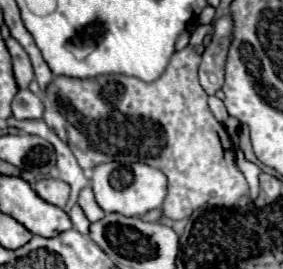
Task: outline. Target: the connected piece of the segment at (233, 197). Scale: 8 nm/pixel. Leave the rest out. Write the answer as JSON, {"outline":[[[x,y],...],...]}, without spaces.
{"outline":[[[198,27],[192,33],[190,45],[176,51],[166,67],[166,71],[152,83],[144,83],[128,75],[102,75],[90,79],[76,79],[66,75],[56,75],[50,85],[40,91],[44,103],[46,125],[72,149],[82,169],[94,169],[100,163],[146,163],[160,169],[168,177],[168,195],[162,203],[162,213],[168,219],[186,219],[198,207],[233,208],[242,195],[248,193],[248,183],[234,163],[234,145],[220,121],[208,109],[208,95],[198,81],[200,55],[194,51],[194,43],[200,43],[208,33]]]}

